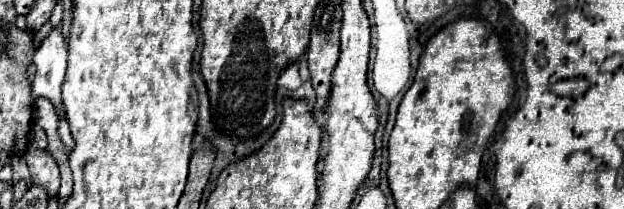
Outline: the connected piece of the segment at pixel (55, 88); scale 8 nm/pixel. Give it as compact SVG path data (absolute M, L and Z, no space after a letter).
M53 27L41 41L33 63L37 65L37 73L33 79L33 97L51 99L57 107L57 113L61 113L61 83L67 69L67 43L61 35L61 27Z

